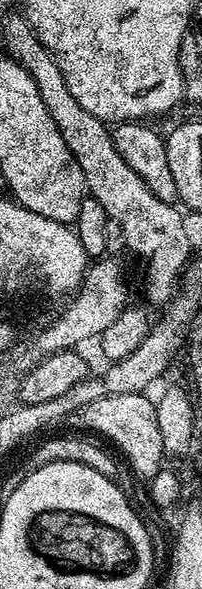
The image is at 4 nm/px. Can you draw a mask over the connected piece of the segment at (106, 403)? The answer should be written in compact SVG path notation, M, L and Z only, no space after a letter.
M149 395L104 396L101 400L87 404L80 412L79 418L93 431L106 435L115 446L121 450L120 458L133 466L137 475L142 475L145 481L152 479L156 471L162 470L161 459L166 458L163 449L163 437L159 434L159 417L156 402Z

